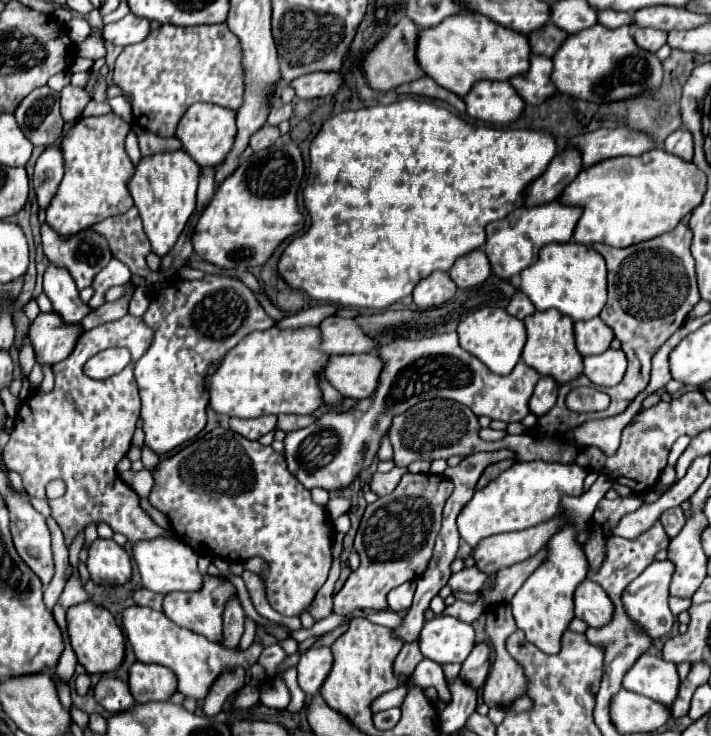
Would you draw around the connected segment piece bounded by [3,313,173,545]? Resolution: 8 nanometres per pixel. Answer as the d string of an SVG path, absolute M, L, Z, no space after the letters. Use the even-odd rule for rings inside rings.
M133 315L103 323L91 331L81 333L73 353L53 365L55 389L47 395L35 393L25 399L17 411L15 431L11 433L3 461L9 469L23 477L25 491L31 497L45 497L45 485L53 479L63 479L67 493L51 499L51 517L65 533L67 545L89 523L107 523L113 531L121 531L131 543L151 541L155 537L171 537L171 529L163 529L139 507L139 495L129 489L117 475L117 463L127 455L135 423L139 419L139 389L133 377L133 363L151 347L153 329ZM127 347L133 363L121 373L97 381L83 373L83 365L103 349Z

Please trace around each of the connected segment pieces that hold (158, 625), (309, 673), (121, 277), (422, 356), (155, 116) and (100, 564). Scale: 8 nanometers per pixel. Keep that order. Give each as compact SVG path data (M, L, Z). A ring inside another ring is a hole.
M129 607L123 611L123 627L127 633L127 641L131 643L135 655L143 663L157 663L169 667L177 675L177 691L185 697L193 697L203 701L215 683L215 679L223 671L235 671L235 667L245 669L258 661L264 647L260 643L253 643L245 651L237 649L223 649L219 643L211 643L209 639L175 625L165 613L153 611L149 607Z
M311 647L309 651L305 651L297 665L299 687L307 695L315 695L321 689L325 677L329 675L331 665L333 665L331 647Z
M111 259L109 265L101 273L97 273L97 277L93 279L95 295L89 299L87 305L93 307L93 309L99 307L99 305L103 305L105 303L103 295L105 295L105 291L109 287L113 287L113 285L127 285L129 281L131 281L131 273L129 273L127 265L121 263L121 261L117 261L117 259Z
M443 333L443 335L433 335L433 337L421 337L421 339L397 339L397 341L391 341L389 345L383 345L377 351L377 355L383 359L385 367L381 373L381 385L377 387L373 397L361 399L351 411L329 411L317 423L305 429L287 433L285 437L287 467L307 489L323 487L331 491L331 489L347 487L363 469L367 469L373 463L377 449L379 449L379 439L389 431L393 415L405 413L409 407L413 407L415 403L423 399L435 399L435 397L453 399L457 403L471 407L475 415L487 415L489 419L515 423L515 421L521 421L529 413L527 403L541 377L535 369L531 369L523 361L517 363L511 375L501 377L501 375L491 373L481 361L477 361L477 357L473 357L471 353L465 353L459 347L455 333Z
M227 23L177 27L163 25L137 45L129 45L117 57L113 69L115 83L133 95L131 107L135 123L143 129L173 137L177 121L185 109L197 101L215 103L237 111L243 101L241 47Z
M95 539L89 547L87 569L97 585L121 585L131 579L131 559L113 539Z

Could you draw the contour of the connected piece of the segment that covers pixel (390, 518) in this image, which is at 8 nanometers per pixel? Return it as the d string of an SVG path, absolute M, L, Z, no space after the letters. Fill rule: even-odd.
M405 473L393 493L379 497L375 503L367 505L359 531L355 535L355 551L361 557L361 565L357 571L349 575L343 589L333 595L335 613L347 615L347 613L365 611L365 609L383 611L387 609L387 593L391 589L395 589L397 585L405 581L415 581L417 577L421 577L421 569L425 569L425 563L429 563L429 557L433 555L433 541L441 529L441 511L451 493L453 493L453 483L443 475Z

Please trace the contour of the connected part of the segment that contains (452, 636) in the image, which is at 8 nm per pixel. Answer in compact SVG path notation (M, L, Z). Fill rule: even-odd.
M439 615L423 625L419 641L423 657L437 663L463 663L475 645L475 631L469 623Z

